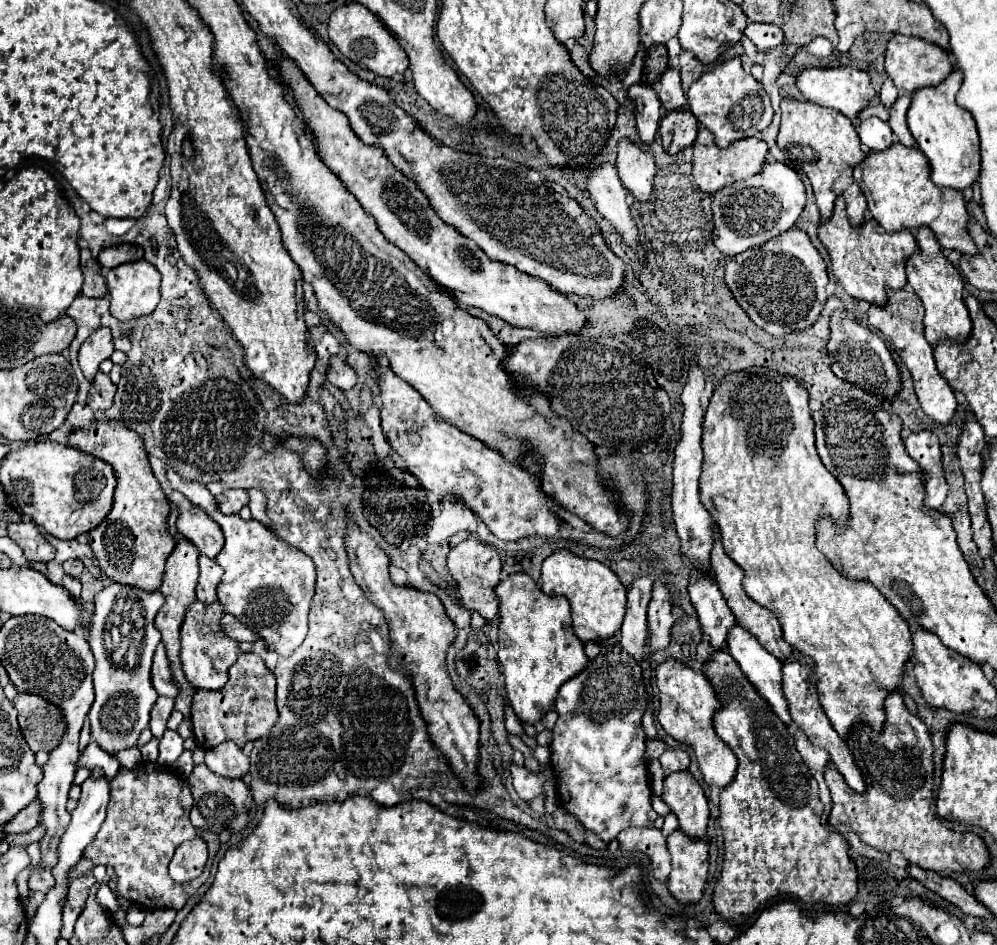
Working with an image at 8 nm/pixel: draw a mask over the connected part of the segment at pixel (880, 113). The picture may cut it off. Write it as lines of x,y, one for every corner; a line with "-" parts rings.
881,104
870,105
868,108
864,108
858,116
858,120
866,120
869,115
874,115
876,117
889,117
888,110

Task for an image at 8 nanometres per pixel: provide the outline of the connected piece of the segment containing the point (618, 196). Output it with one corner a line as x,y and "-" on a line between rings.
604,162
600,164
586,180
586,190
590,194
590,198
596,204
596,210
608,220
612,222
612,226
622,234
624,242
628,246
632,246
640,256
642,256
642,248
636,240
636,224
630,216
630,204
628,204
628,192
622,186
616,166

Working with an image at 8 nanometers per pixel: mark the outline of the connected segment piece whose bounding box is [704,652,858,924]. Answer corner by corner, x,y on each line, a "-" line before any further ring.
716,652
714,658
704,666
704,674
710,678
722,702
722,710
716,712
714,720
716,734
730,746
730,750
738,758
738,774
720,792
724,862
712,894
714,910
730,924
742,924
756,912
760,904
776,898
778,894
792,894
806,904
848,904
858,894
856,866
848,856
848,844
844,836
828,832
820,824
824,806
818,798
818,784
802,762
788,728
760,698
760,694
746,680
736,660
728,652

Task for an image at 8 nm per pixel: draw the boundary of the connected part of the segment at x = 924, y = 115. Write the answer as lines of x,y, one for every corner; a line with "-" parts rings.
954,70
938,86
918,88
912,94
912,102
906,114
908,128
918,142
918,148
924,152
924,156
930,162
932,182
956,190
964,190
966,186
972,186
978,178
978,166
980,166
976,122
970,112
966,112
956,104
956,92
960,84
962,84
960,70

